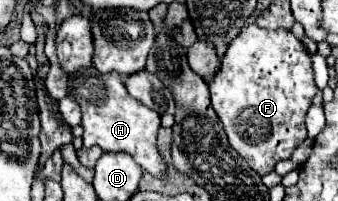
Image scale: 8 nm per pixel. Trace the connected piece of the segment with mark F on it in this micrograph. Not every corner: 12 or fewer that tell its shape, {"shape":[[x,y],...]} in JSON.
{"shape":[[248,24],[210,86],[260,176],[306,140],[312,60]]}

